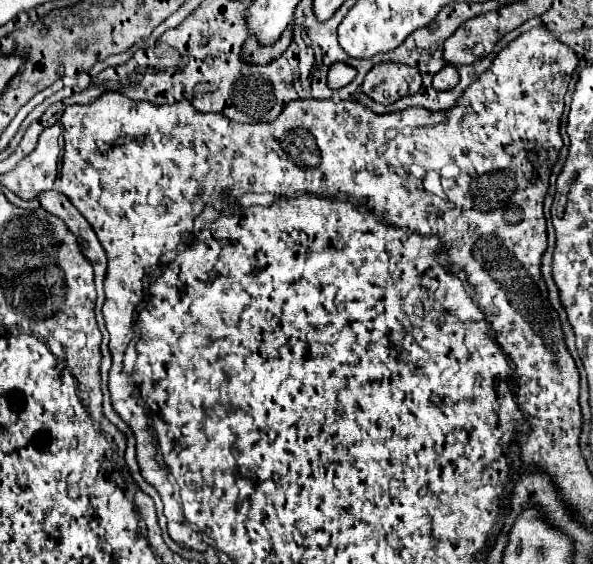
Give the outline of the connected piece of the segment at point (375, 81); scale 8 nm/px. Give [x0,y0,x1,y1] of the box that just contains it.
[363,62,421,104]

